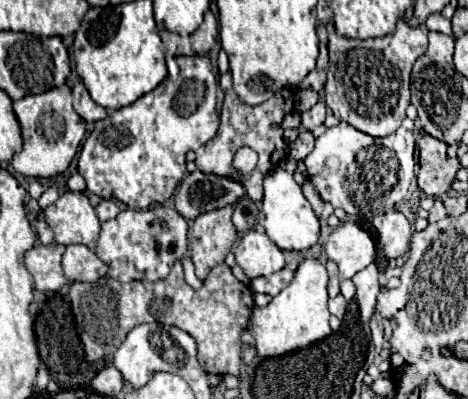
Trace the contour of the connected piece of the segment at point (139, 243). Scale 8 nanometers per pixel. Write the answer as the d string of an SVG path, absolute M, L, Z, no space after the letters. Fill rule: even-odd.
M154 206L152 210L124 210L116 218L102 224L96 256L110 268L108 276L120 282L148 280L156 282L168 276L174 260L182 258L188 250L188 224L174 210Z

